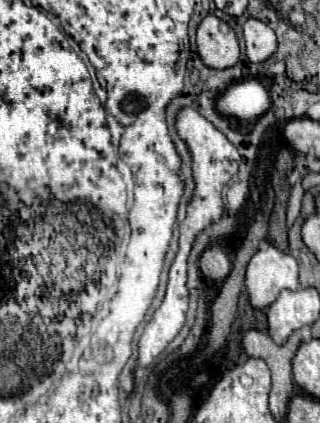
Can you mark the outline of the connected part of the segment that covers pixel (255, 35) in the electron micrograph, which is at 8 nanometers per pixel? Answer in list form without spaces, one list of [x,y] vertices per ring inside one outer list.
[[[249,17],[243,25],[243,39],[247,47],[247,57],[253,63],[261,63],[269,59],[277,49],[275,31],[267,23],[253,17]]]

